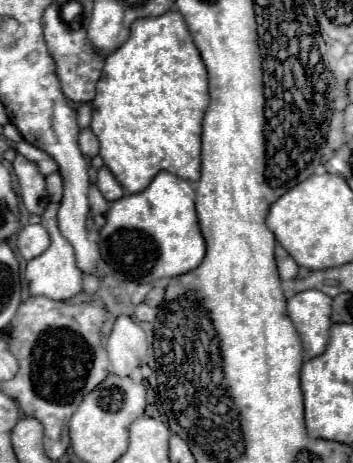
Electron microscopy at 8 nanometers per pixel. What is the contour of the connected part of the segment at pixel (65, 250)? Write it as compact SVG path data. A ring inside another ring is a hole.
M50 202L46 212L42 214L42 226L50 232L50 246L46 252L40 256L32 258L26 266L26 280L28 280L28 290L32 296L46 296L52 300L70 300L82 290L82 270L76 266L74 250L70 242L60 234L58 224L56 224L56 214L58 214L58 202Z

